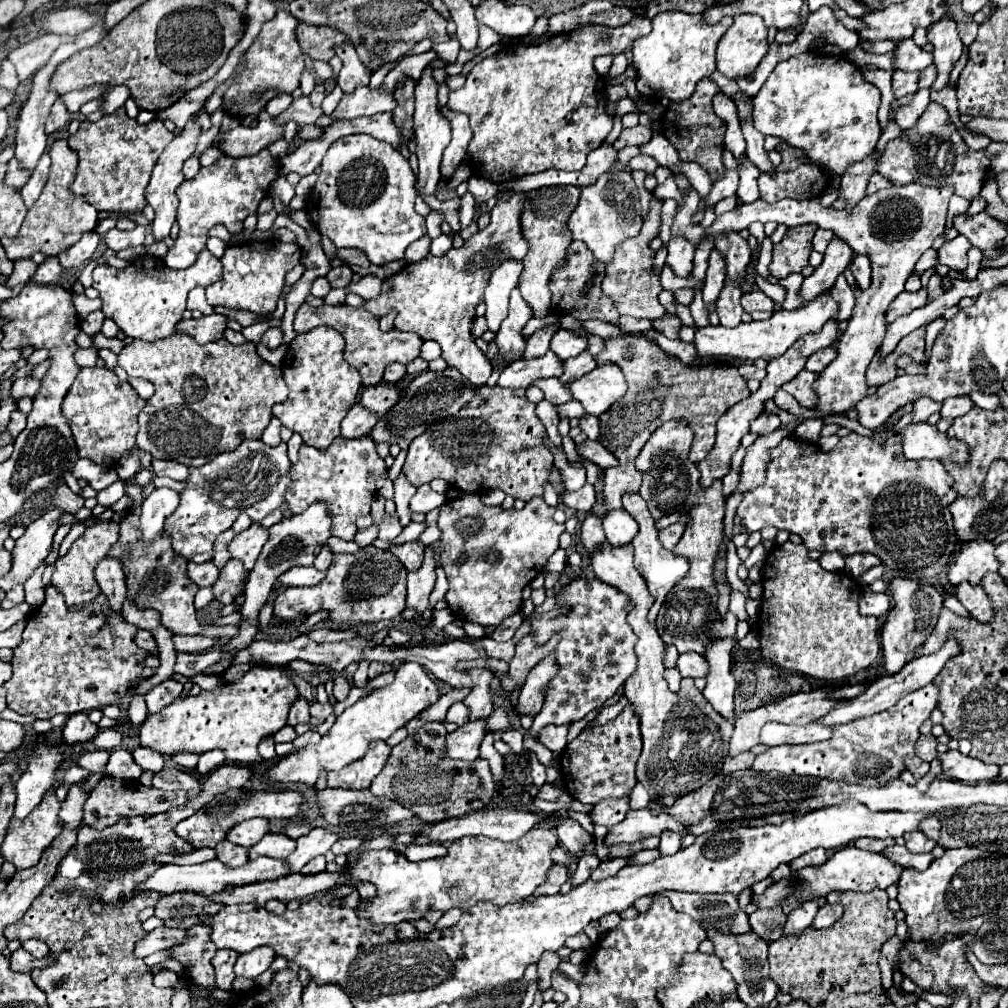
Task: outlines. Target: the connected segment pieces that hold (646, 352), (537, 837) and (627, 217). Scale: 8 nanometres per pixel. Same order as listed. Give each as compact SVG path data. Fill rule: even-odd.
M623 333L617 339L607 339L607 349L597 357L597 363L615 363L627 373L629 389L623 401L615 403L607 413L599 417L601 421L601 437L599 441L615 453L619 459L619 467L605 469L605 489L603 489L603 505L607 511L621 509L625 493L639 493L641 487L641 471L635 467L635 459L643 449L645 441L651 433L661 427L665 421L683 421L693 431L693 443L689 451L689 459L699 463L703 461L715 445L717 419L735 403L747 399L751 391L747 389L747 381L739 375L737 367L729 363L709 363L701 367L685 367L681 361L663 361L659 357L661 349L641 337Z
M535 827L513 843L503 843L489 837L461 837L449 847L445 857L417 863L389 849L365 851L355 863L347 863L347 867L355 879L377 885L377 897L369 903L359 903L357 907L359 917L363 919L363 927L371 929L371 921L381 925L415 921L427 909L445 913L451 907L469 909L477 901L487 899L499 907L523 901L531 897L535 889L547 879L547 873L553 865L551 851L555 847L555 829Z
M619 165L603 173L595 185L583 187L579 205L571 213L567 225L569 231L573 233L573 239L583 241L591 249L597 261L609 265L617 245L629 237L637 237L641 223L643 219L641 219L639 193L631 179L631 169L627 165Z

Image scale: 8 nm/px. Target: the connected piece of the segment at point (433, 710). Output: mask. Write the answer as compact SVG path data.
M469 687L453 689L453 691L445 693L445 695L443 695L437 703L429 705L423 713L419 713L419 717L415 717L415 719L411 719L411 723L407 723L409 733L415 733L415 729L417 729L419 725L427 723L427 721L445 721L445 713L447 713L447 709L449 709L453 703L463 701L469 693L471 693L471 689L469 689Z

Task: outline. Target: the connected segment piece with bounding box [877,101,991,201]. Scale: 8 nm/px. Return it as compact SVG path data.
M931 101L911 131L903 131L895 141L887 143L879 159L877 171L893 185L907 183L923 183L929 187L951 185L955 189L955 195L971 201L973 197L979 195L987 175L991 173L991 159L987 157L985 149L981 151L969 149L963 137L949 121L947 109Z

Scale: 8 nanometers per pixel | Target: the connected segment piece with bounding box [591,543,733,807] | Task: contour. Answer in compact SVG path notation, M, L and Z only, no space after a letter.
M609 543L595 555L591 555L591 565L599 581L611 585L613 589L627 593L633 609L629 611L627 623L633 633L639 637L635 645L637 669L625 681L625 697L635 705L635 715L641 721L643 753L637 761L637 779L647 789L651 801L671 807L679 797L705 785L715 773L721 771L721 765L727 759L729 737L733 733L733 723L721 717L695 687L693 679L683 679L679 693L673 693L667 687L663 677L665 673L665 649L667 645L659 637L655 625L649 621L647 613L655 603L655 597L649 593L643 577L639 577L633 565L633 545L613 547Z

